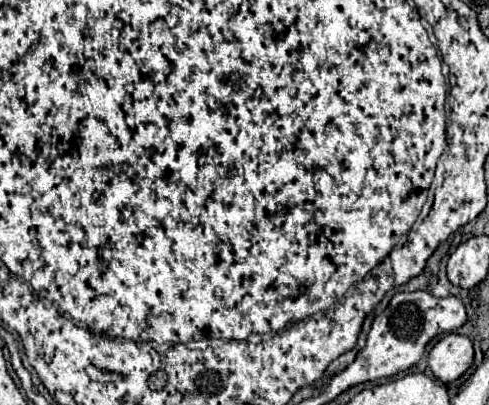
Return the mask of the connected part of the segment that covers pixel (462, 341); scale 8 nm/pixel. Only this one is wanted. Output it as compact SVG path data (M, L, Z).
M449 334L429 352L429 368L441 382L453 382L473 364L473 344L467 336Z

